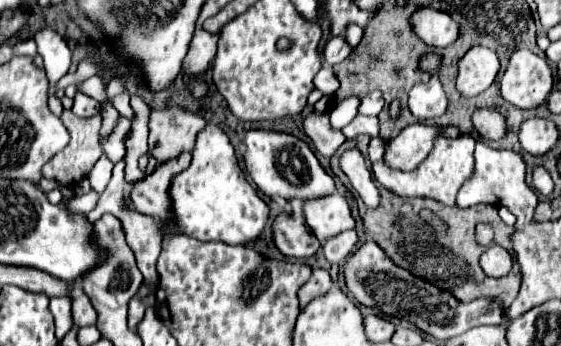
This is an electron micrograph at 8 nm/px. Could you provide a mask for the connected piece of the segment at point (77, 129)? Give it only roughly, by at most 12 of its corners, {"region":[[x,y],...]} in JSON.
{"region":[[63,110],[71,142],[43,168],[61,186],[79,184],[101,158],[101,114]]}

